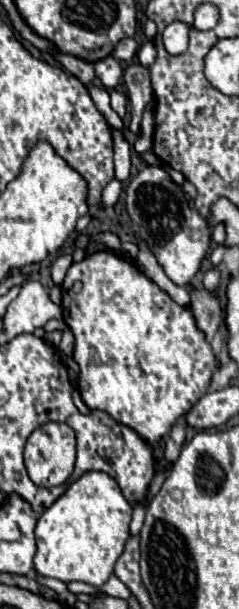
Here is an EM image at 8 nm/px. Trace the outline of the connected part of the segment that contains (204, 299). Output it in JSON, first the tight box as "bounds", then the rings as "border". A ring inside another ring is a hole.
{"bounds":[191,288,223,340],"border":[[[205,288],[193,290],[191,292],[191,308],[195,312],[197,326],[207,334],[207,340],[211,340],[223,320],[223,310],[221,310],[217,296]]]}

